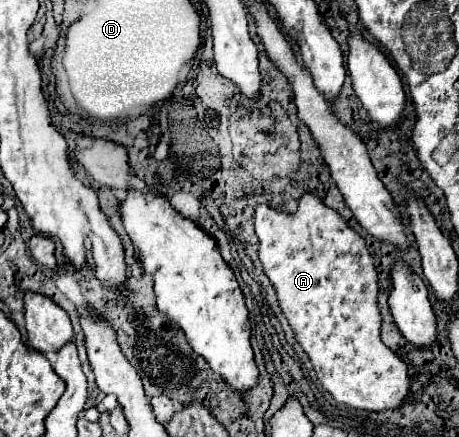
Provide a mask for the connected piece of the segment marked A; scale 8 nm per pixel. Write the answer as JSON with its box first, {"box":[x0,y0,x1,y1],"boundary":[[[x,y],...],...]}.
{"box":[255,193,411,409],"boundary":[[[305,193],[297,201],[293,213],[283,213],[269,205],[255,205],[255,233],[259,237],[259,259],[263,271],[277,291],[279,307],[287,317],[297,343],[311,359],[319,383],[337,403],[355,409],[399,409],[411,393],[411,377],[405,375],[407,363],[381,341],[383,319],[377,303],[379,277],[363,237],[357,235],[335,209],[327,207],[311,193]]]}

